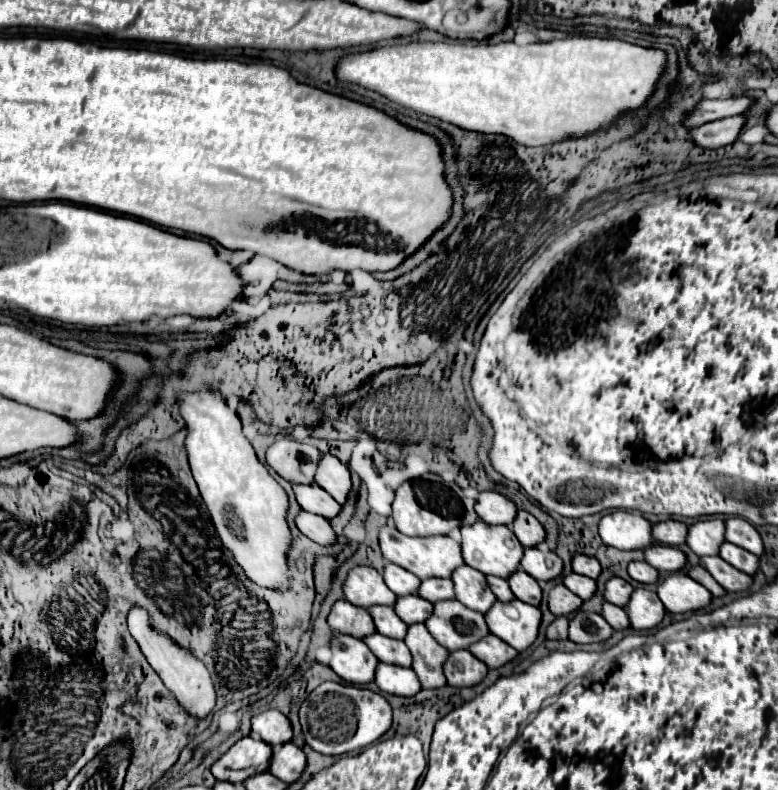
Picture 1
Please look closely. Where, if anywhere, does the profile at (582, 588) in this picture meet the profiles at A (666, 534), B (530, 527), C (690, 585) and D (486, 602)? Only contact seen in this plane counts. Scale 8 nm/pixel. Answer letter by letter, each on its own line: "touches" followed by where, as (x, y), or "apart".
A: apart
B: apart
C: apart
D: apart

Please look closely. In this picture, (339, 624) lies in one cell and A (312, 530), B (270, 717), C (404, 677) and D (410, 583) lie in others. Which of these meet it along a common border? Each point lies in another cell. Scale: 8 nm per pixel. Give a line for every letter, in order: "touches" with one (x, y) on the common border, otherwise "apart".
A: apart
B: apart
C: apart
D: apart

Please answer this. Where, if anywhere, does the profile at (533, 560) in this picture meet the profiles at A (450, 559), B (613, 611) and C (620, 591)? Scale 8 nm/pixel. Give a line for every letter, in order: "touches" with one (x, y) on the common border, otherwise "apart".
A: apart
B: apart
C: apart

